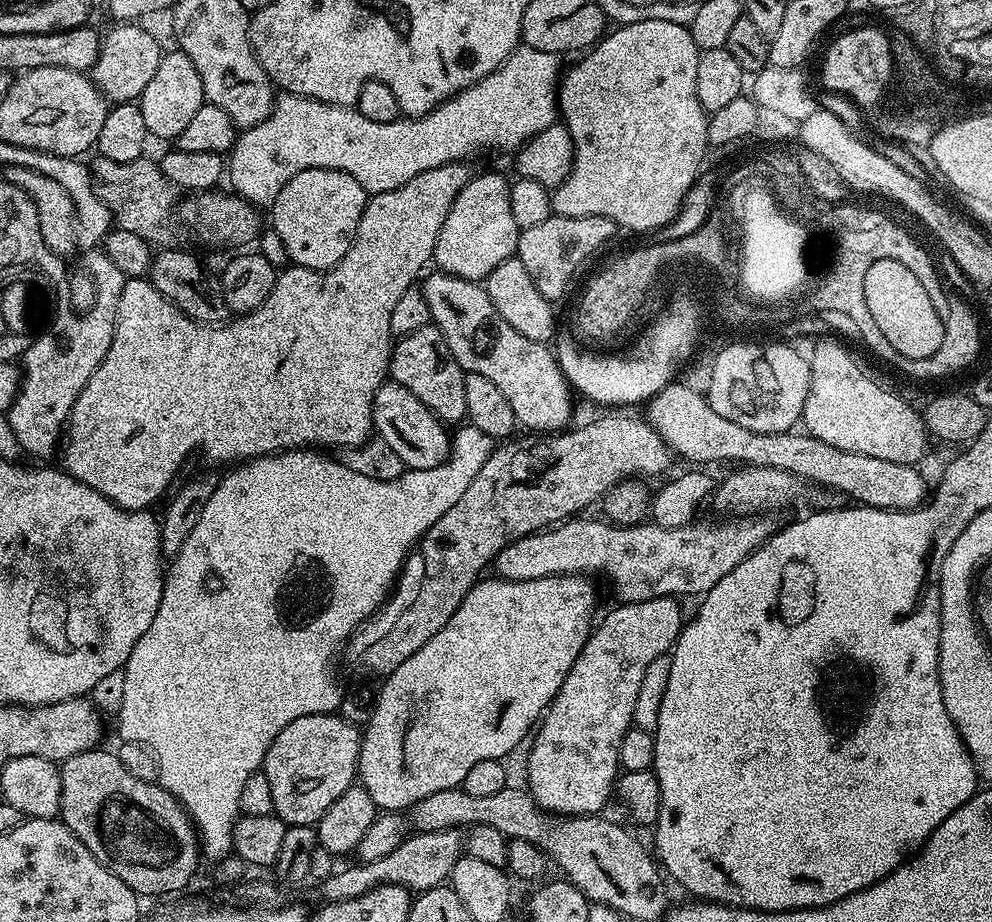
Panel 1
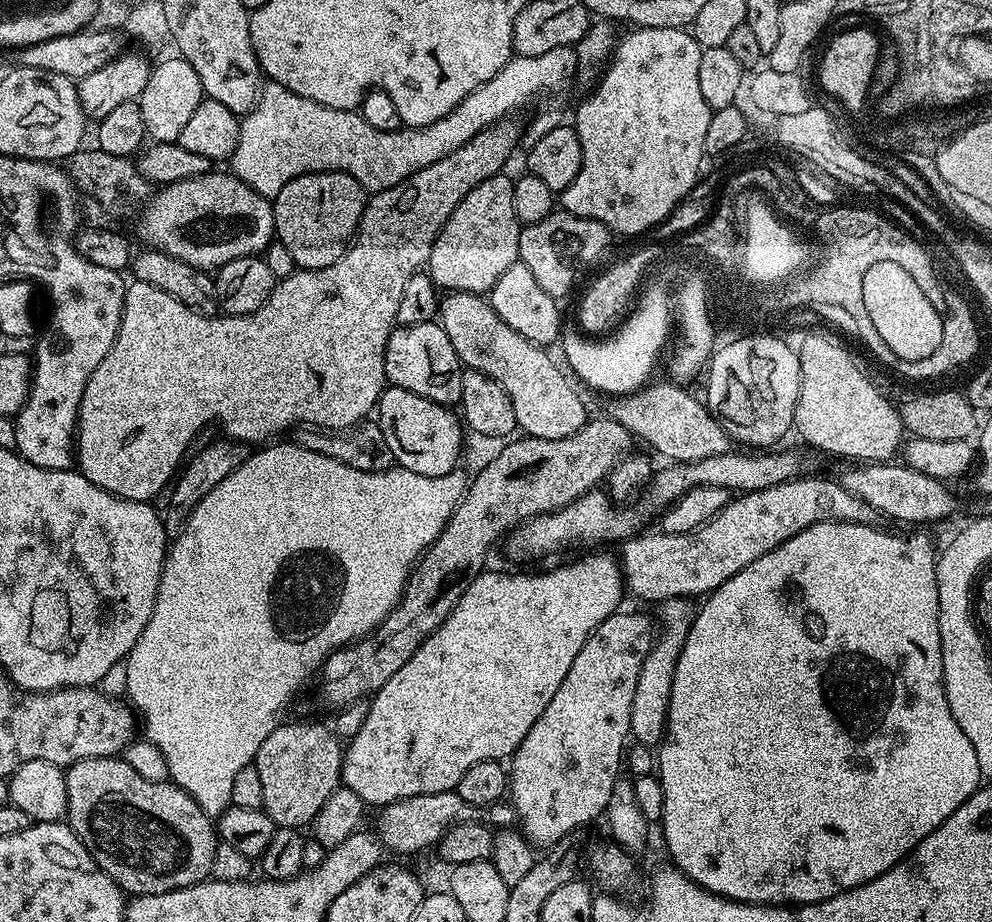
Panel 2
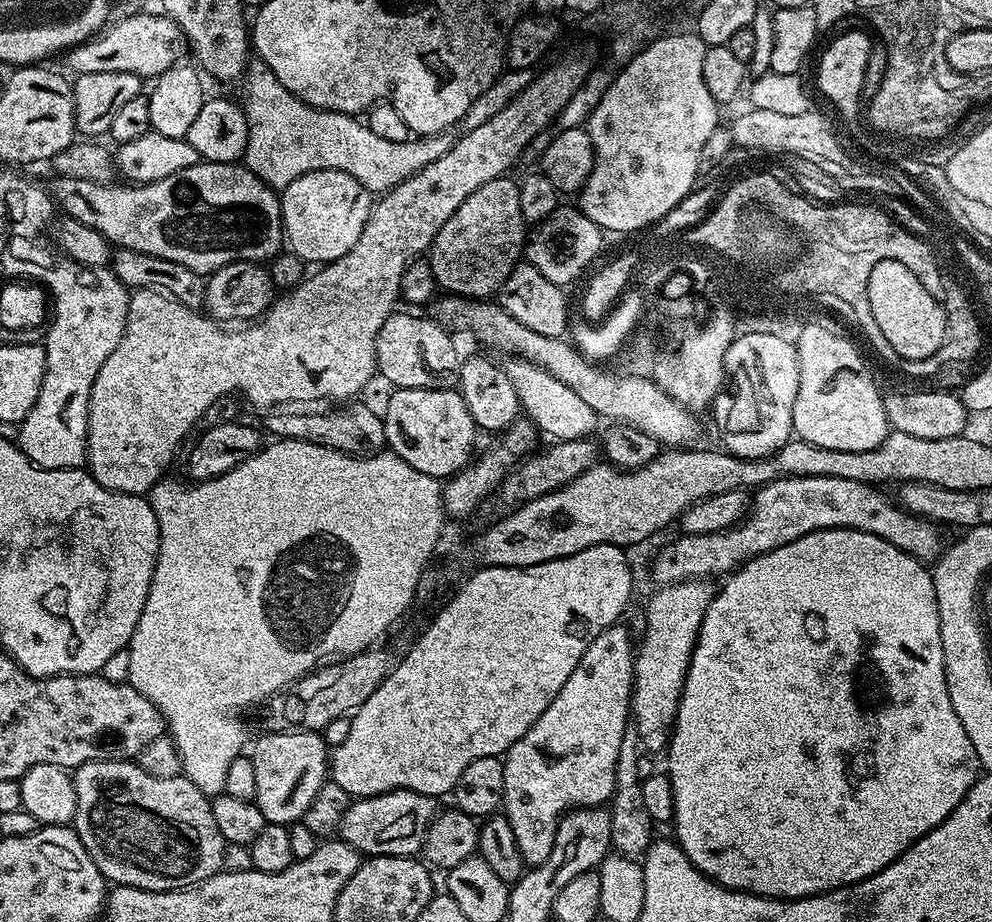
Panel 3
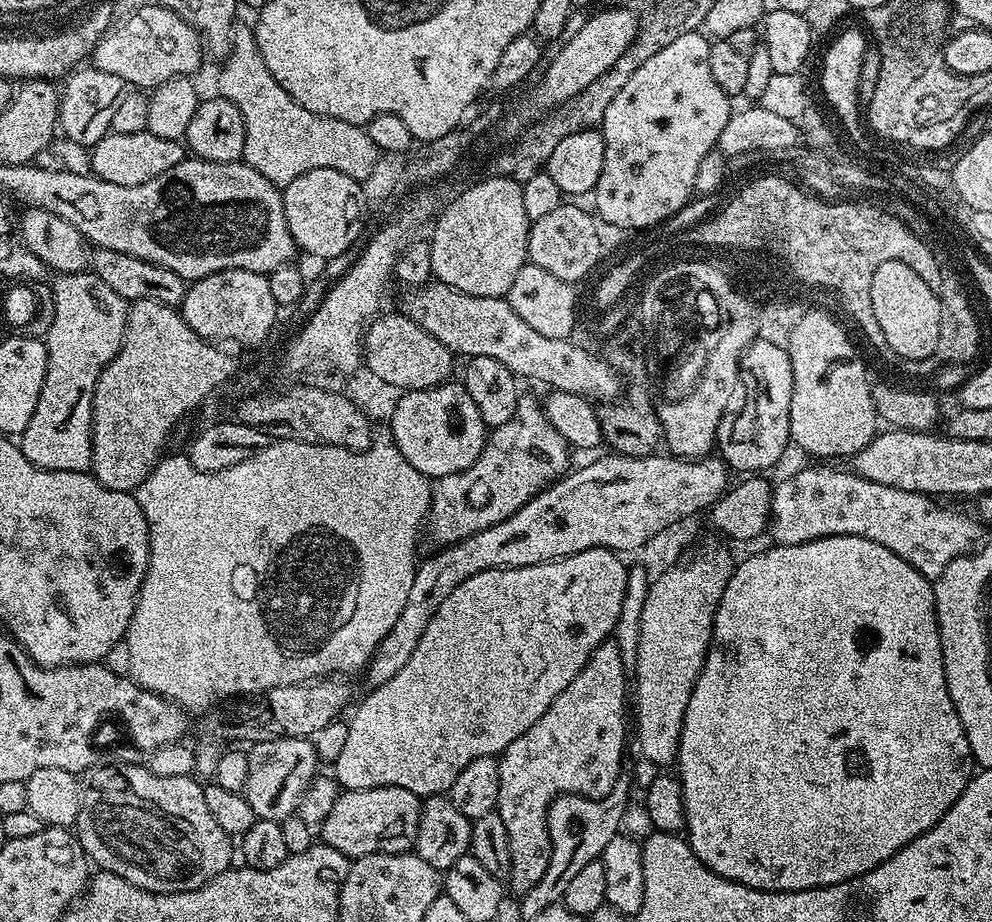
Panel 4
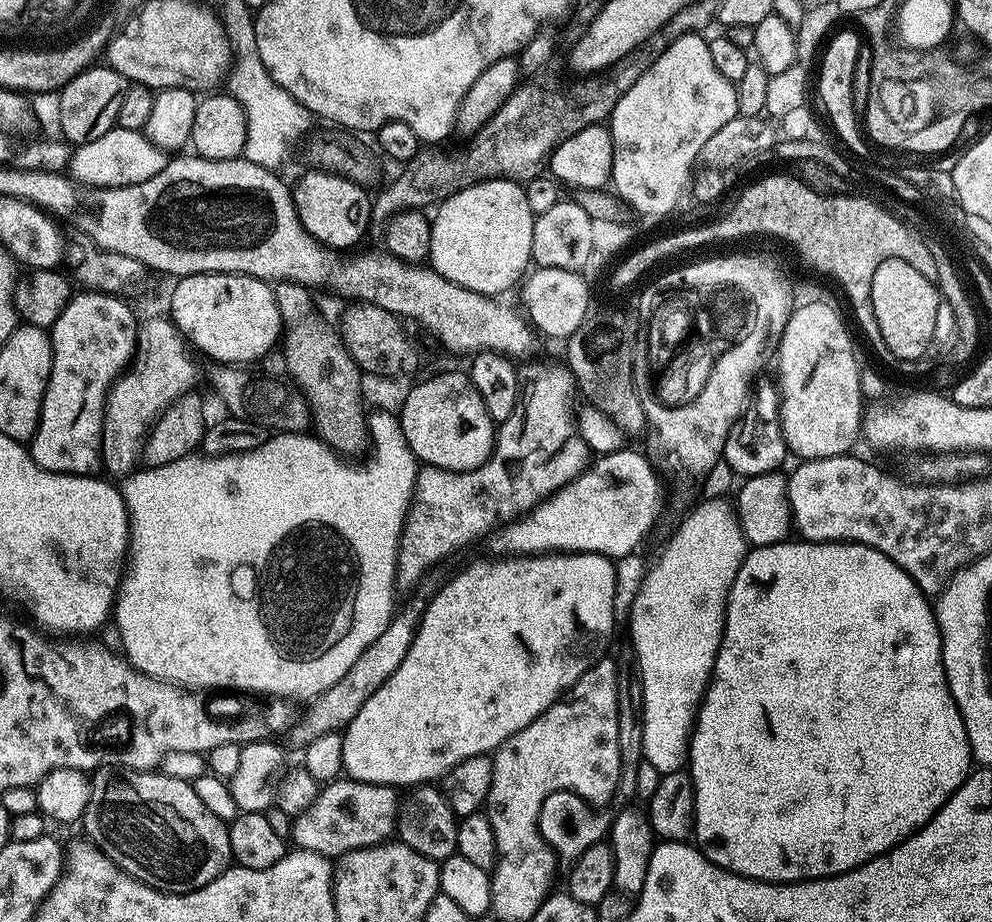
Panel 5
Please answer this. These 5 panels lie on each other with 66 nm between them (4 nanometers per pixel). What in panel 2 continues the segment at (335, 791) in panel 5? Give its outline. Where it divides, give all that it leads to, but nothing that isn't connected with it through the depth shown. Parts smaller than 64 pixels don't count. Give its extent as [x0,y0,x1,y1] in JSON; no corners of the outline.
[374,790,517,853]

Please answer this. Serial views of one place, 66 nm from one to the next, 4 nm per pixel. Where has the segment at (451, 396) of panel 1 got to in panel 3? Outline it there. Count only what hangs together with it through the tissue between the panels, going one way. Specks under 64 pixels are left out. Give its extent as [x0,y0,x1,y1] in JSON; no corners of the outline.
[376,310,462,390]

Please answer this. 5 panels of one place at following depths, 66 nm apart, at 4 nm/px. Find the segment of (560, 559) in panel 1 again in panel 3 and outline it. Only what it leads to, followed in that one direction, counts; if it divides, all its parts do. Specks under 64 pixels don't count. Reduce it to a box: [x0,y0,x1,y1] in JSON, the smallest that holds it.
[652,476,942,585]

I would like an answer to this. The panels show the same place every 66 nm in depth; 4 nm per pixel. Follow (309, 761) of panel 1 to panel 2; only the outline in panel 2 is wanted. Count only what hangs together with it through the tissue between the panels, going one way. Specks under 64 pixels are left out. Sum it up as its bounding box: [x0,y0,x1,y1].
[254,722,343,828]

